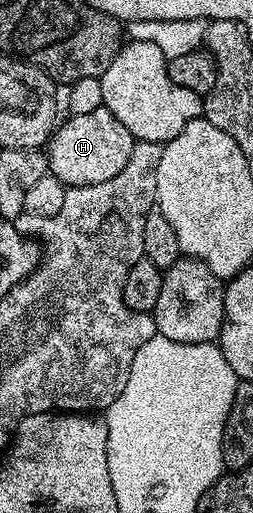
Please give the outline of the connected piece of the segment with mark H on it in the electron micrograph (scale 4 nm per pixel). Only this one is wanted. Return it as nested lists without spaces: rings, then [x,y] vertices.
[[[96,106],[89,112],[80,112],[63,124],[64,121],[53,131],[46,145],[46,155],[50,175],[61,180],[68,188],[110,182],[110,178],[114,178],[114,174],[118,174],[118,170],[130,162],[133,136],[106,107]]]

